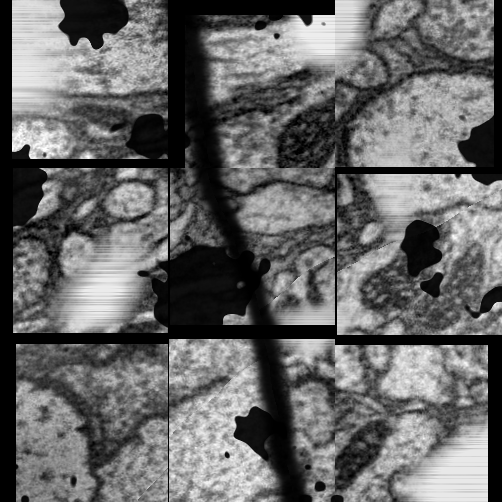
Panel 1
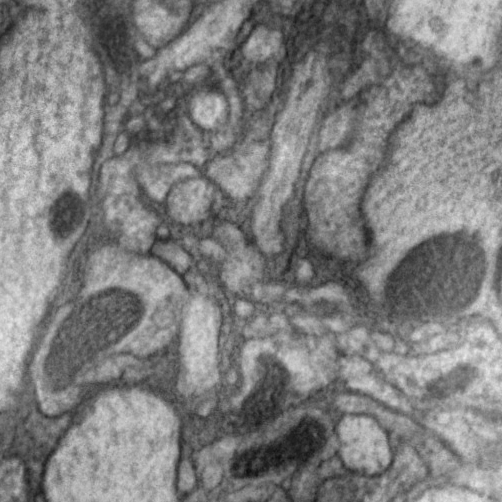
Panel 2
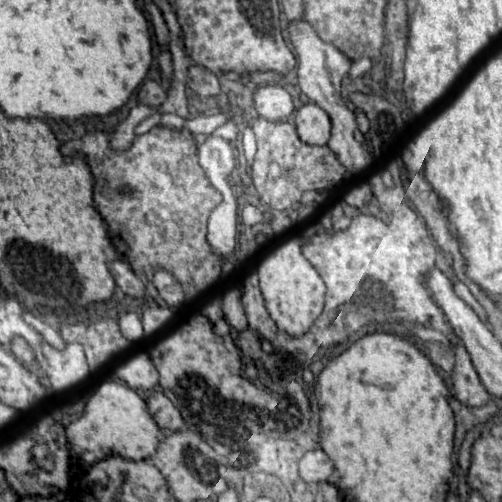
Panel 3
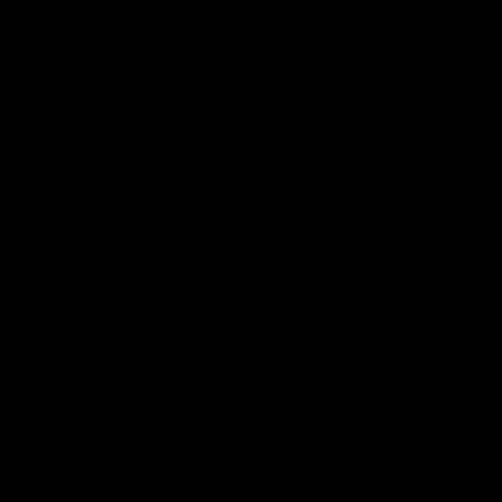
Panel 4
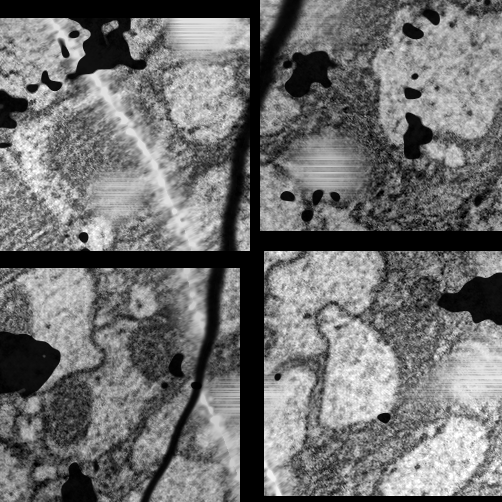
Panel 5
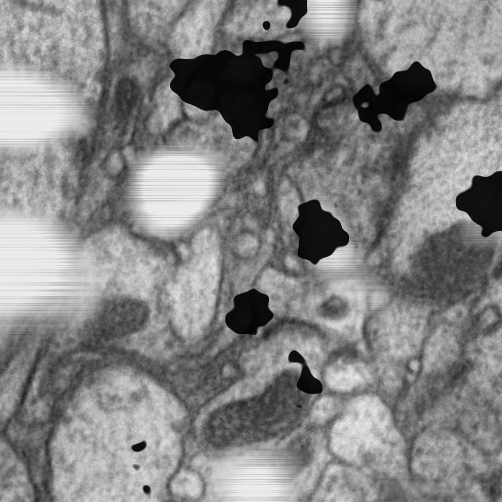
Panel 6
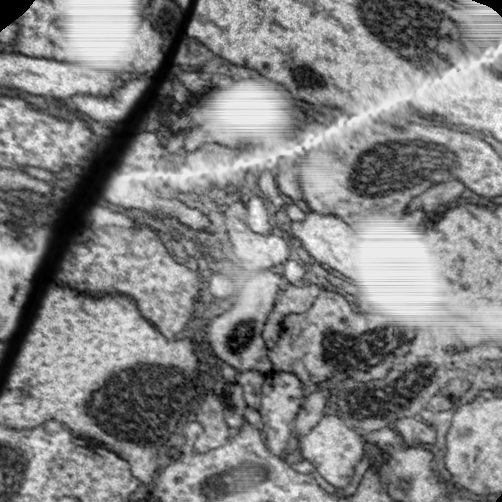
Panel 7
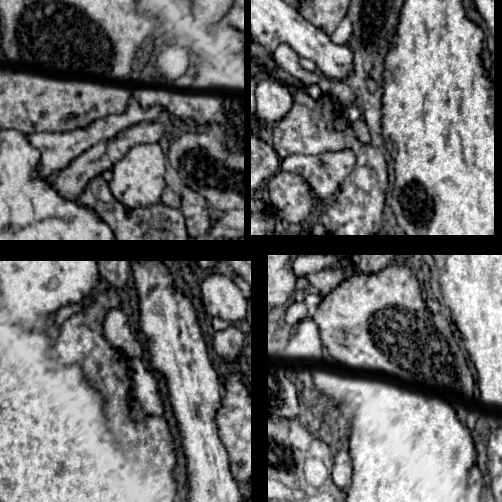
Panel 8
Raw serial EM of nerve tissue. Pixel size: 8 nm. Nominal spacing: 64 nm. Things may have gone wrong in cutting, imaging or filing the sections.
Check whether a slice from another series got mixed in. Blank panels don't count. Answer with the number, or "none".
5

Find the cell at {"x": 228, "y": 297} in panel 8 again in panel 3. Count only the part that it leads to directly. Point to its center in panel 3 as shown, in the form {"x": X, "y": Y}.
{"x": 273, "y": 103}

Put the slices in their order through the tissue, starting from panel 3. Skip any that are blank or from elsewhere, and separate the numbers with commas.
3, 6, 1, 7, 2, 8

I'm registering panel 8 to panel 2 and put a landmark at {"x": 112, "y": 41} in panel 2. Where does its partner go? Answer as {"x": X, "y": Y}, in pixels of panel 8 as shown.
{"x": 372, "y": 26}

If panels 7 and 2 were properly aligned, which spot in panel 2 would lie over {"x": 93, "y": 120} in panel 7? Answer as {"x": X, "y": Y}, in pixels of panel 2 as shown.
{"x": 243, "y": 19}

